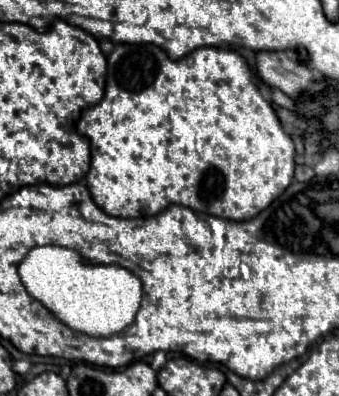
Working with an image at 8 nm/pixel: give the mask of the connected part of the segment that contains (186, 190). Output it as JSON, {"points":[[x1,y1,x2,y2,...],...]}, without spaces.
{"points":[[116,45,116,49,108,55,108,81,106,81,108,97,104,93,102,101,90,109,82,111,82,117,76,125,76,131,82,133,90,141,92,163,86,173,86,183,90,195,96,205,114,217,150,217,164,211,168,205,184,205,194,211,202,211,216,217,226,217,230,221,248,221,256,217,262,209,266,209,276,197,280,197,294,177,294,143,284,133,274,109,260,95,258,87,252,81,252,71,242,55,228,49,202,47,194,49,186,57,172,61,160,47,156,45]]}

